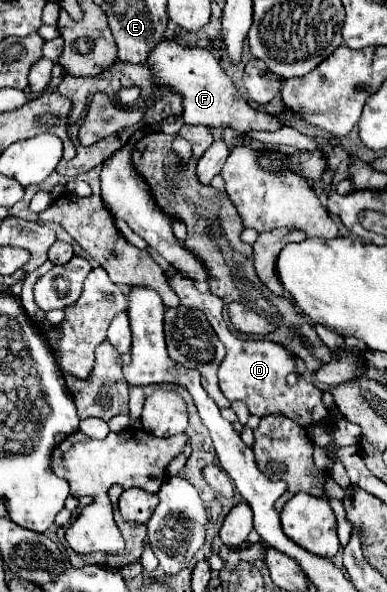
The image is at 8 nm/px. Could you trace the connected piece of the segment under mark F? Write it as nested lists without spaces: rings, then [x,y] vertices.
[[[165,39],[151,51],[147,65],[155,71],[155,79],[161,87],[183,95],[183,119],[189,125],[211,128],[220,128],[223,125],[239,131],[241,135],[247,135],[249,131],[277,131],[283,127],[283,123],[275,115],[263,109],[255,109],[245,101],[241,91],[225,75],[217,59],[207,49],[183,47],[173,39]]]

